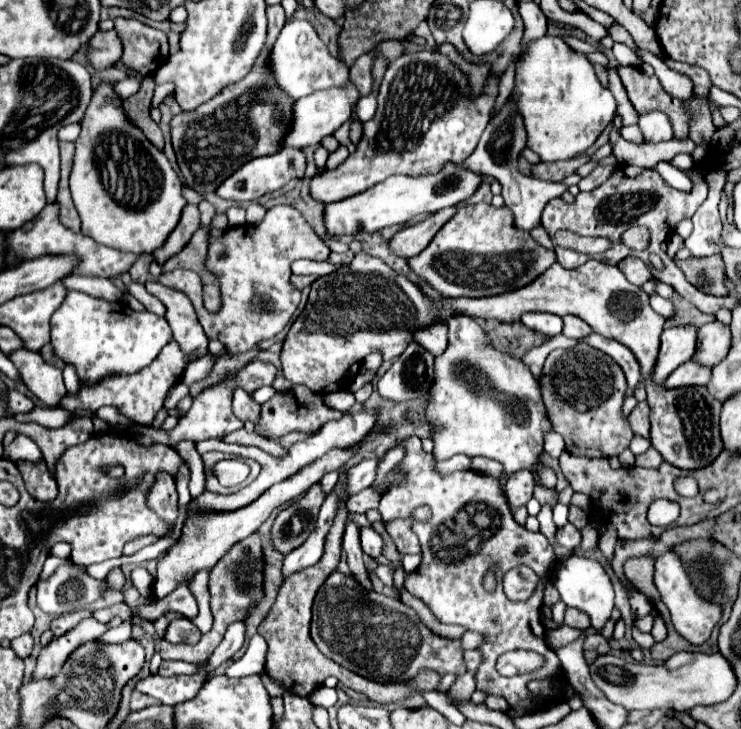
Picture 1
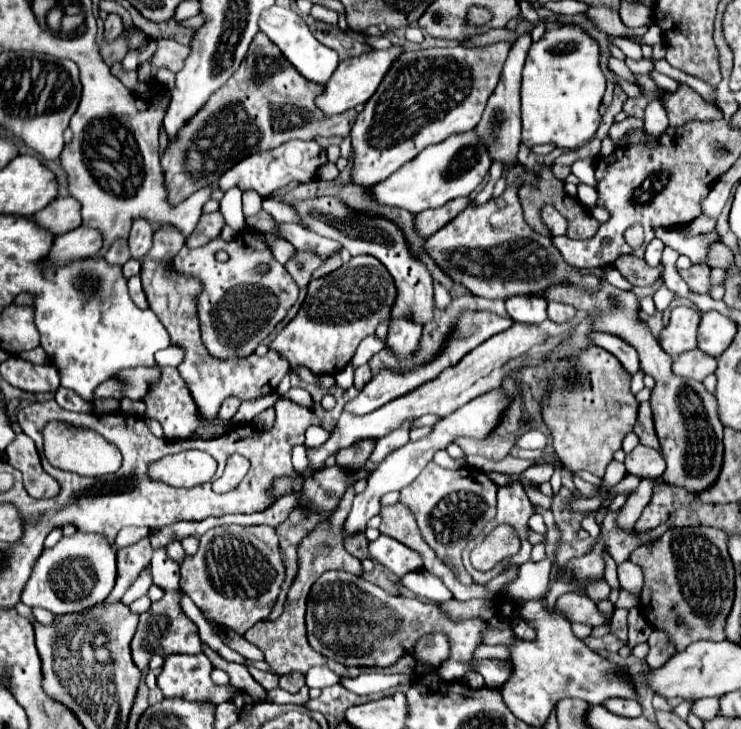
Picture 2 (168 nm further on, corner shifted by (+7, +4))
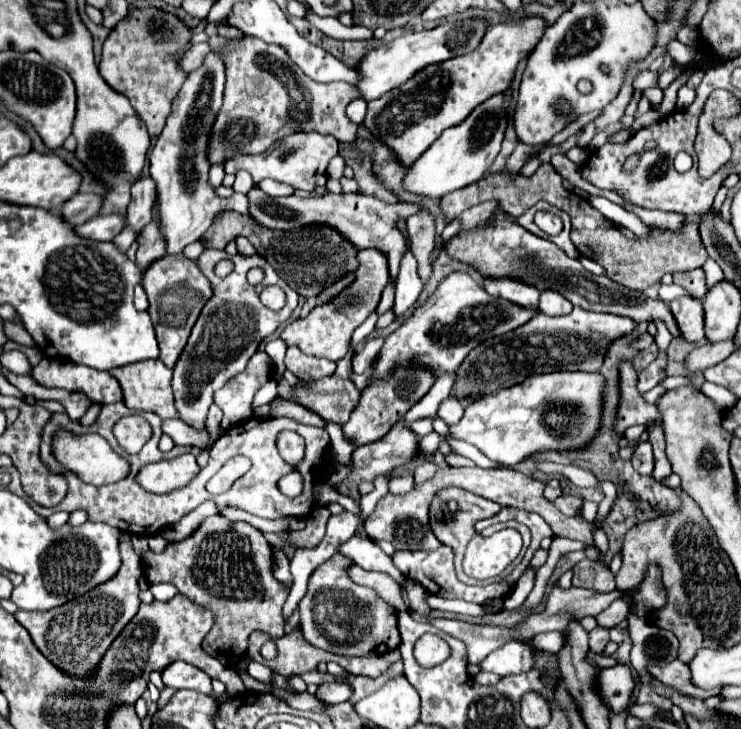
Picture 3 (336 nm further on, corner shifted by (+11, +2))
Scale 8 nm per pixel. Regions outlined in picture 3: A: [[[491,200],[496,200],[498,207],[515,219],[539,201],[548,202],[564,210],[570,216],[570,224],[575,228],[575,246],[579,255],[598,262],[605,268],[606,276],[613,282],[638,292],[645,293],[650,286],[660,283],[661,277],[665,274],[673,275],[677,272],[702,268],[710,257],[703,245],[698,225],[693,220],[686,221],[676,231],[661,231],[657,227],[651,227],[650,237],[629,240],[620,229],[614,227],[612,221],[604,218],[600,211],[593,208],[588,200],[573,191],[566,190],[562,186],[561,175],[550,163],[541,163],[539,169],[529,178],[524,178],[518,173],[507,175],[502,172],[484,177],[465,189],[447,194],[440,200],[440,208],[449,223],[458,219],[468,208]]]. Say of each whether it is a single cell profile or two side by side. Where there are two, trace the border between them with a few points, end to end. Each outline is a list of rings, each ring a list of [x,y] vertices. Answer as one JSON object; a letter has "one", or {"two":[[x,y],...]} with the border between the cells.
{"A":"one"}

